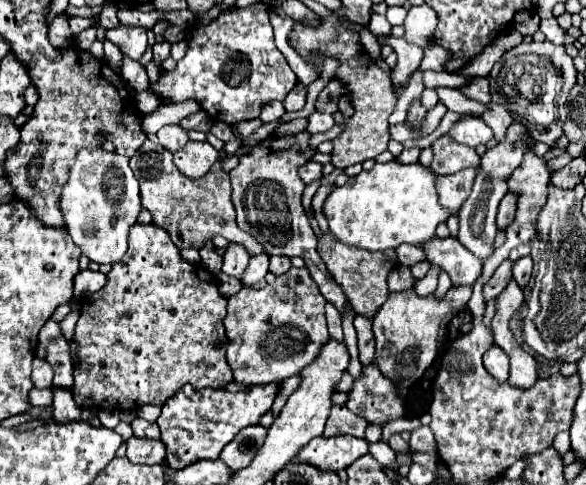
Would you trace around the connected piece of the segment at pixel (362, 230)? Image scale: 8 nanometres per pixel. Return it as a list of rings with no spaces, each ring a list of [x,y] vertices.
[[[374,164],[372,170],[362,170],[344,186],[334,186],[324,200],[322,212],[330,232],[346,246],[364,250],[388,250],[400,244],[420,244],[434,236],[436,226],[446,222],[450,212],[440,206],[434,188],[432,172],[422,164]]]

